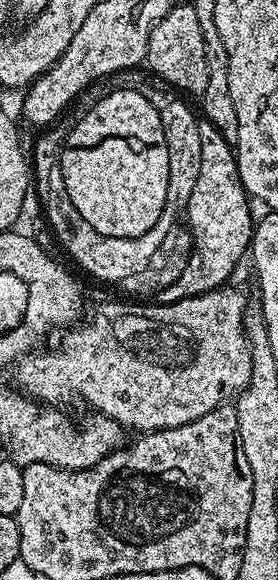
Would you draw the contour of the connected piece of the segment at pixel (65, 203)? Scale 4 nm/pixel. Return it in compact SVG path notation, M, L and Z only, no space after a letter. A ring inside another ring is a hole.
M175 99L161 111L165 123L167 159L173 157L173 177L167 175L167 193L177 197L169 209L163 207L155 227L138 237L104 237L75 211L71 195L67 195L67 183L63 183L61 165L41 165L41 161L31 161L31 177L35 182L35 197L49 220L49 229L57 236L57 241L69 252L69 257L81 269L86 269L101 281L117 285L120 281L133 281L137 289L156 291L175 283L187 267L189 253L193 250L193 236L187 228L186 213L189 208L191 191L195 191L195 179L199 179L199 155L203 146L199 144L199 117L185 99Z

